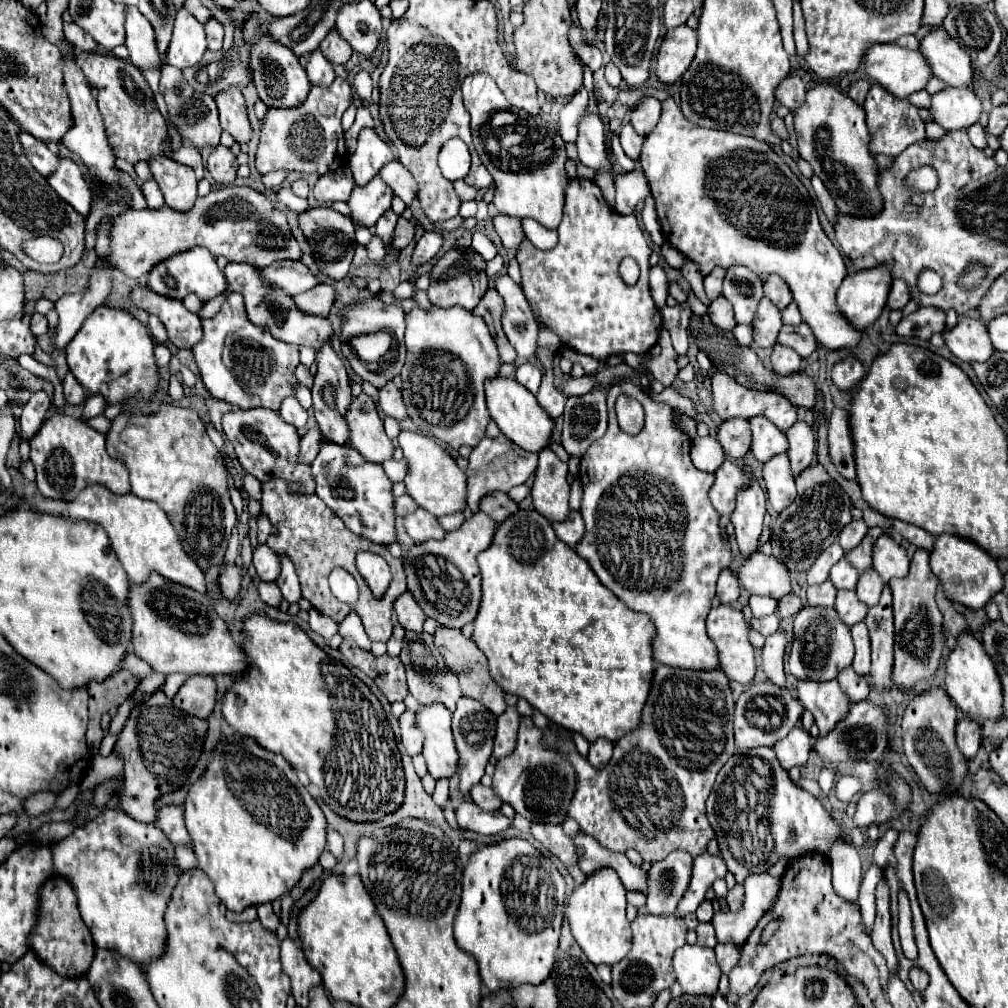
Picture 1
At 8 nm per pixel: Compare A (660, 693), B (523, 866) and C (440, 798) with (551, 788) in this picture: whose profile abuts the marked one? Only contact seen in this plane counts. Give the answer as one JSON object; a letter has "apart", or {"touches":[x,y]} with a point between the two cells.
{"A":{"touches":[569,762]},"B":"apart","C":"apart"}

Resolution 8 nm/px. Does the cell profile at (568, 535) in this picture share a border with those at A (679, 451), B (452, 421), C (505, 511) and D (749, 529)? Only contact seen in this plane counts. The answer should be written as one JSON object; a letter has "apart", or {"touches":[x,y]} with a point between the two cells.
{"A":{"touches":[584,528]},"B":"apart","C":"apart","D":"apart"}

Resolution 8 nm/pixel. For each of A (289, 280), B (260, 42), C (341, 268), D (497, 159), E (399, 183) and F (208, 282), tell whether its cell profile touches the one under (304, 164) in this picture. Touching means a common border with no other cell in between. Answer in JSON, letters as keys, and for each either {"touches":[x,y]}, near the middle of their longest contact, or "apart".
{"A":"apart","B":{"touches":[292,107]},"C":"apart","D":"apart","E":"apart","F":"apart"}

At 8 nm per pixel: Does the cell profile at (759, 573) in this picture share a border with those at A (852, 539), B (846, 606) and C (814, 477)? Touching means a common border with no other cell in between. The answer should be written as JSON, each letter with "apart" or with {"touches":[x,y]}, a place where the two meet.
{"A":"apart","B":"apart","C":{"touches":[782,562]}}

